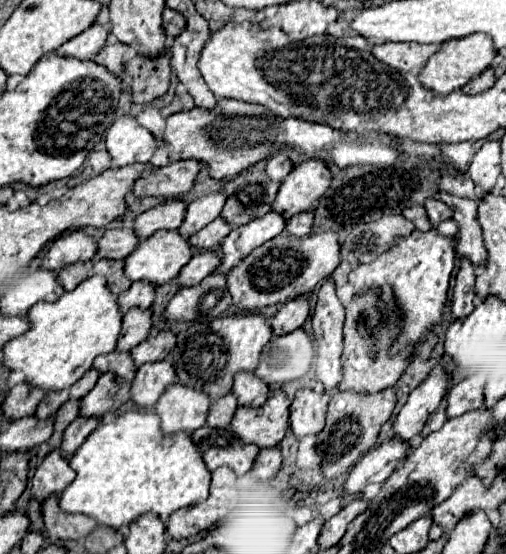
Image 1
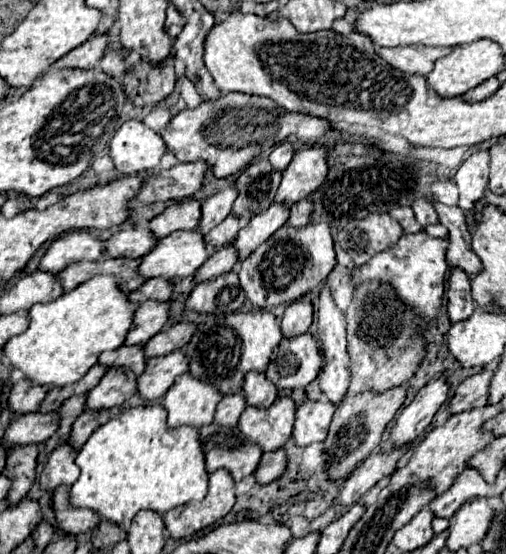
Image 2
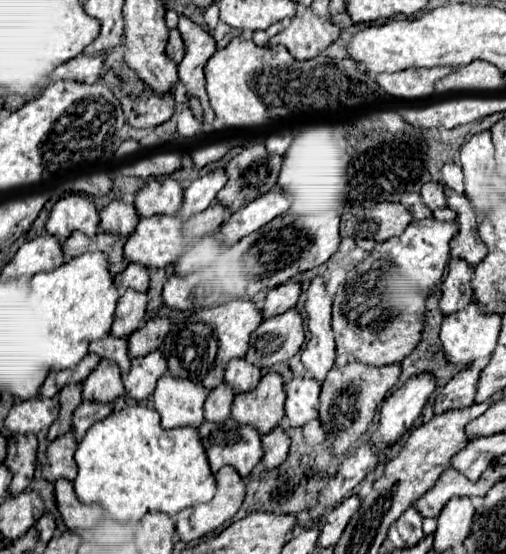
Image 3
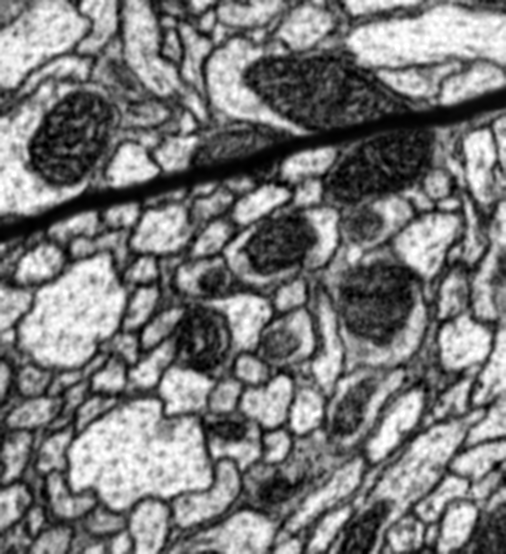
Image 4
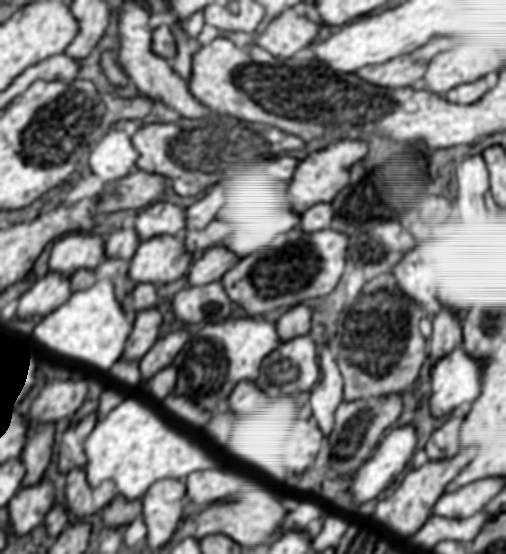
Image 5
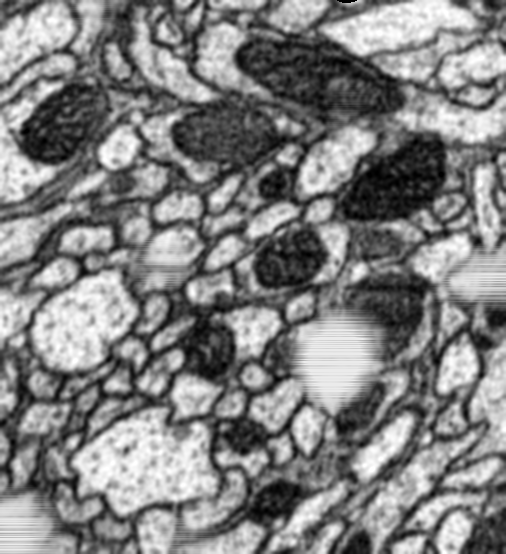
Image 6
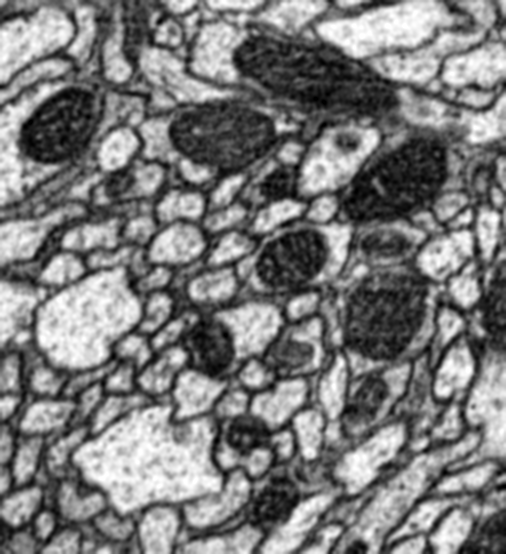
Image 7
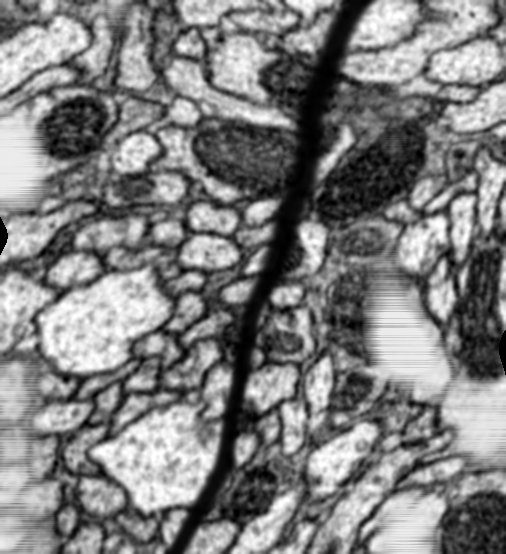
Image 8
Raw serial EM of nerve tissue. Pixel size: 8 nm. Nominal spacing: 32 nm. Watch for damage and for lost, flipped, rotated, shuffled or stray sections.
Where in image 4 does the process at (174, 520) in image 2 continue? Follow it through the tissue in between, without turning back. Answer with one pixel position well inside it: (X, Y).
(191, 510)

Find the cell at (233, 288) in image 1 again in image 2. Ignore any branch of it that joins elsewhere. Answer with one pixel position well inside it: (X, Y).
(291, 260)

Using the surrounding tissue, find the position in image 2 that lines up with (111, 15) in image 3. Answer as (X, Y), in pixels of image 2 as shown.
(108, 6)

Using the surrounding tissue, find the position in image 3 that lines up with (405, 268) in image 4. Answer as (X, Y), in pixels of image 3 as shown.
(404, 270)

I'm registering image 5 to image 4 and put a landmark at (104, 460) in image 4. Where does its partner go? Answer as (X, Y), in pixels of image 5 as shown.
(120, 450)

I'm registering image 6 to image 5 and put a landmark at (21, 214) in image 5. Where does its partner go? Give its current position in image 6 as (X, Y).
(26, 205)

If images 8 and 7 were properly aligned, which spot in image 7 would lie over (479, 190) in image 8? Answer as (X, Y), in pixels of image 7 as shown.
(501, 208)

